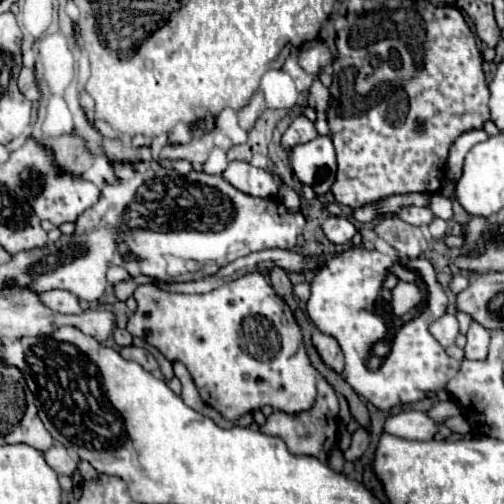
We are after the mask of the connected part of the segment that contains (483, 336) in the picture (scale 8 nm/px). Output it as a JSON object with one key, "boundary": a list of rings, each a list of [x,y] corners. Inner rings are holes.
{"boundary":[[[472,321],[468,333],[466,333],[466,347],[464,347],[464,359],[486,359],[488,355],[488,343],[490,343],[490,331],[484,329],[480,323]]]}

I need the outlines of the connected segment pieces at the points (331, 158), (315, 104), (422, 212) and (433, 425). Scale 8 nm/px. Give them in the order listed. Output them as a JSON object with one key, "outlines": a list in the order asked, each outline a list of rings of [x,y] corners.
{"outlines":[[[[316,137],[304,145],[294,145],[288,153],[288,159],[296,179],[304,185],[310,185],[316,195],[324,195],[332,189],[332,183],[336,181],[336,153],[330,137]]],[[[316,79],[310,87],[310,95],[308,95],[308,105],[312,109],[316,109],[316,113],[324,113],[326,107],[328,107],[328,99],[330,99],[330,93],[328,89]]],[[[408,205],[408,207],[402,207],[398,213],[396,213],[402,221],[410,223],[410,225],[428,225],[432,219],[434,219],[434,213],[426,207],[414,207],[414,205]]],[[[408,409],[400,411],[388,417],[384,425],[386,433],[392,433],[400,439],[412,439],[412,441],[430,441],[438,433],[438,423],[424,411]]]]}

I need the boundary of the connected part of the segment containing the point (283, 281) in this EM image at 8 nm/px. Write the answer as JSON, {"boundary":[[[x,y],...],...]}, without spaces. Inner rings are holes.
{"boundary":[[[272,269],[270,271],[270,279],[272,279],[272,287],[276,289],[276,293],[290,305],[290,309],[296,313],[298,311],[298,305],[296,305],[296,299],[294,299],[294,293],[292,293],[292,283],[286,275],[284,269]]]}

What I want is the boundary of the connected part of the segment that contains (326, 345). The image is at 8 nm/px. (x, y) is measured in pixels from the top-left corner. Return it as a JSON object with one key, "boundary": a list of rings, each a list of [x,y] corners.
{"boundary":[[[314,329],[312,343],[314,343],[316,351],[320,353],[320,357],[324,359],[324,363],[328,367],[332,367],[336,373],[342,373],[342,369],[344,369],[344,355],[342,355],[342,349],[340,349],[338,341],[332,335],[326,335],[326,333]]]}

